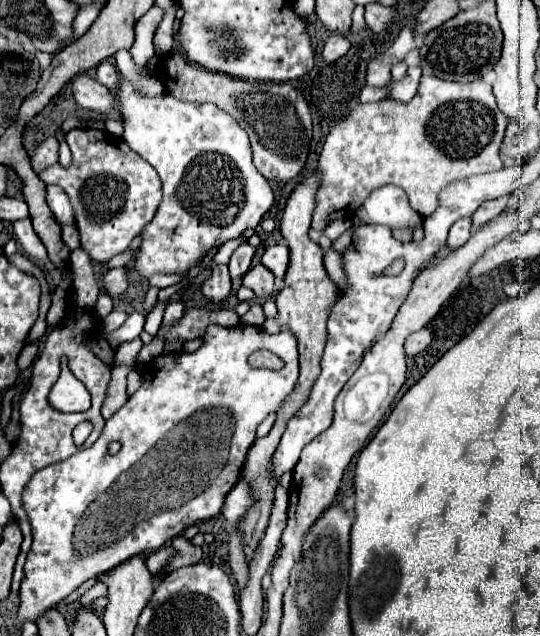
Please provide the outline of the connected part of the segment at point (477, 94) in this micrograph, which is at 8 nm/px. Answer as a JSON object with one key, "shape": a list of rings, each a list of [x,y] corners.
{"shape":[[[422,75],[418,85],[416,97],[400,107],[380,107],[378,103],[358,105],[354,113],[346,119],[338,121],[328,133],[320,159],[318,169],[322,171],[322,185],[316,193],[318,207],[312,217],[312,229],[322,233],[324,227],[336,219],[352,219],[354,213],[360,209],[362,201],[382,185],[398,185],[408,195],[412,209],[428,217],[438,207],[438,193],[454,181],[482,175],[486,171],[502,169],[502,161],[498,157],[504,129],[508,125],[508,117],[498,109],[496,97],[492,93],[492,85],[484,81],[474,83],[450,83],[440,81],[434,75]]]}

